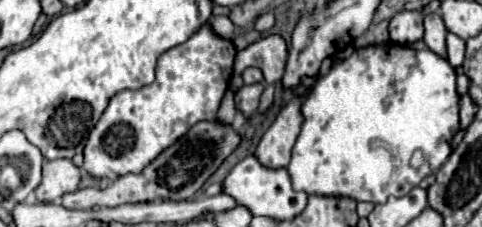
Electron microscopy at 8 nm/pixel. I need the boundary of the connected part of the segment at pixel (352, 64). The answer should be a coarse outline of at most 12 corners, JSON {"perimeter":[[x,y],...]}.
{"perimeter":[[370,45],[302,105],[296,191],[384,203],[450,157],[456,73]]}

